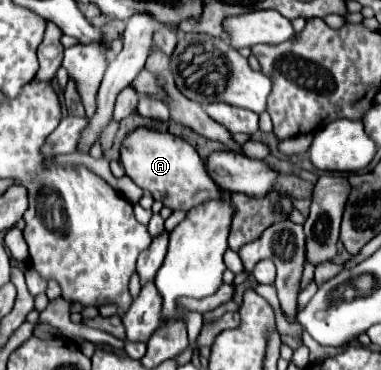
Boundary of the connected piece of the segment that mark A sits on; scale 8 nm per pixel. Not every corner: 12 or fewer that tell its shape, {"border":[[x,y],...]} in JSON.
{"border":[[130,131],[126,175],[170,209],[220,197],[196,149],[172,133]]}

